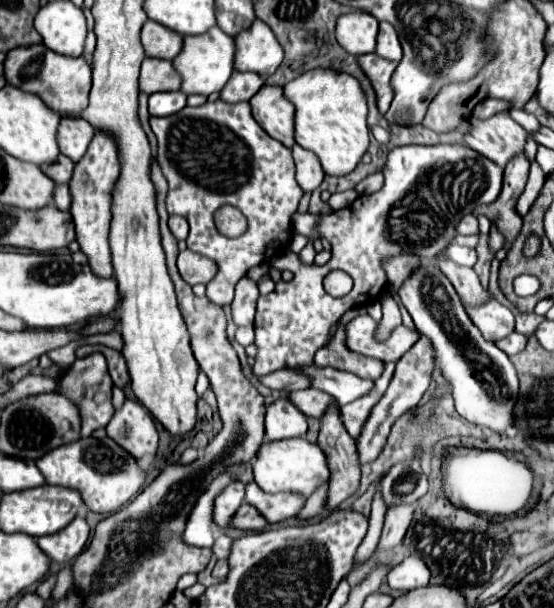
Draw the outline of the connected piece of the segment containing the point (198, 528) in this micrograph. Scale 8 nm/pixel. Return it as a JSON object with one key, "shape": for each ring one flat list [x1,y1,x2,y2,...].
{"shape":[[220,472,210,486,206,488,206,492,196,500,196,504,192,506,184,532,182,532,182,540,190,546,206,546,210,548,214,544,214,536,212,536,212,520,210,520,210,500,214,500,214,496,218,496,218,492,222,492,222,488,226,486,226,480,230,474,228,472]]}

